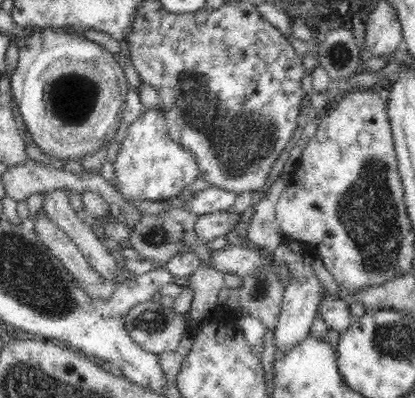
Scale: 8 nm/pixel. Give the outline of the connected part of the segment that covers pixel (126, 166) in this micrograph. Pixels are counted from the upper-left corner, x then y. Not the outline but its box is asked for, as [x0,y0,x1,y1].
[113,106,201,203]

